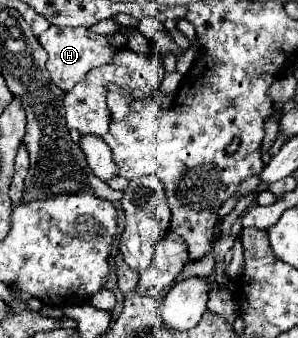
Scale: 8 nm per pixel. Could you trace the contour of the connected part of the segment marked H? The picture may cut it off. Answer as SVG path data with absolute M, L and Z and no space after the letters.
M51 25L49 31L39 35L39 43L43 45L43 49L49 55L47 71L51 75L51 81L55 85L59 85L63 91L69 91L71 87L75 87L75 83L83 81L85 75L91 69L95 69L99 65L113 63L113 57L119 51L117 47L111 45L109 35L91 33L87 27L57 27L57 25Z

